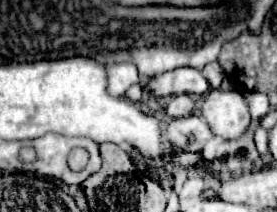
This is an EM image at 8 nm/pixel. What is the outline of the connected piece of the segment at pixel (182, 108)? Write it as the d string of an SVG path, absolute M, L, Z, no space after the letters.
M177 95L177 97L171 97L165 113L169 117L189 117L191 113L195 111L195 101L189 97L189 95Z

